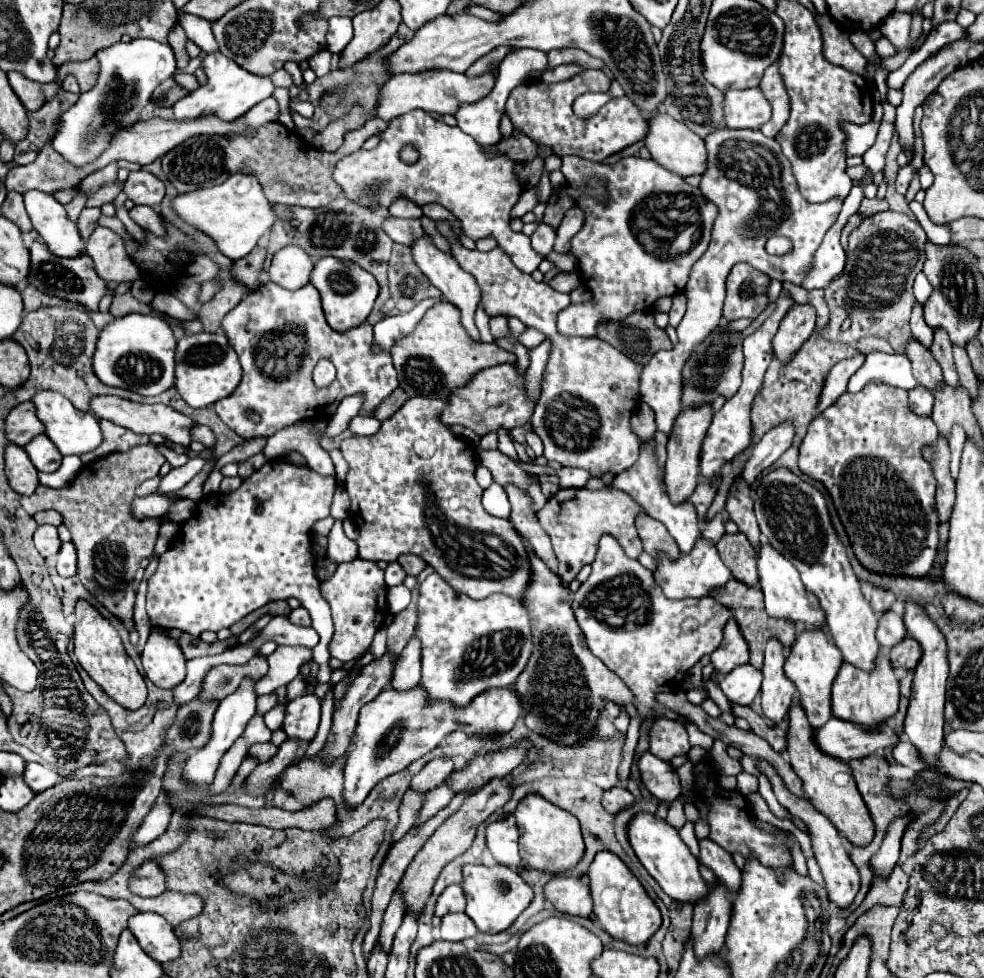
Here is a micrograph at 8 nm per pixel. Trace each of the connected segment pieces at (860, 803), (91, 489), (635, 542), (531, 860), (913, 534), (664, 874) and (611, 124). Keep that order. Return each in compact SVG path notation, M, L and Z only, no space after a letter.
M792 706L790 716L788 716L788 754L790 754L790 764L796 768L798 778L804 784L804 792L808 794L808 800L816 810L820 810L828 820L836 826L836 830L854 846L868 846L874 838L874 822L870 818L870 812L856 788L854 776L850 772L850 766L824 756L814 740L812 740L812 728L804 716L802 706Z
M148 442L144 446L134 446L126 452L114 452L82 466L70 486L58 490L38 486L32 496L20 498L20 504L28 514L36 514L38 510L56 510L62 514L64 524L72 534L72 544L78 552L80 582L110 614L122 620L128 630L134 628L132 610L136 592L132 588L132 578L140 562L146 556L152 556L160 528L158 518L148 518L142 522L134 520L130 516L130 502L136 496L136 486L146 478L158 476L158 470L164 462L166 458L156 450L156 444Z
M610 486L600 490L590 488L570 488L570 490L558 490L552 498L548 498L546 506L536 514L540 526L544 532L548 532L552 550L556 552L558 560L558 576L564 584L570 584L582 566L592 564L598 552L598 542L602 534L614 536L620 546L624 548L626 556L636 560L644 548L640 542L640 536L636 532L636 518L644 514L644 508L636 504L626 492Z
M530 792L524 796L524 800L520 800L518 808L514 810L514 818L520 832L520 858L524 866L556 874L574 868L584 856L584 840L578 820L566 810L544 800L538 792Z
M870 382L856 394L842 394L810 422L800 444L798 468L812 480L822 482L828 490L854 554L866 570L906 578L924 578L930 574L938 548L938 516L934 504L936 478L922 450L936 444L936 440L936 424L930 418L916 416L908 408L908 390L882 382Z
M638 814L628 828L630 844L642 862L642 866L648 870L648 874L658 882L658 886L676 902L690 902L696 904L698 900L704 900L708 896L708 886L702 880L698 868L698 860L692 856L688 846L680 840L678 830L674 830L668 822L656 820L652 814Z
M584 70L578 76L556 84L530 82L512 90L506 102L506 112L510 114L510 120L516 130L530 136L536 144L552 148L556 156L562 158L564 154L576 154L592 162L602 162L604 158L624 150L626 146L644 140L644 136L648 134L648 120L642 116L642 112L632 104L628 96L610 100L594 116L586 120L574 114L572 104L578 96L586 92L608 92L608 88L610 78L602 70Z

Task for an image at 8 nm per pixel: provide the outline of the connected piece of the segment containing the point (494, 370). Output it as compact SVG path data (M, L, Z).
M500 364L484 368L484 372L476 372L476 376L472 376L464 388L456 388L452 396L448 396L448 406L440 414L440 420L444 424L466 426L484 436L500 428L512 430L516 426L524 426L532 416L532 408L534 404L524 396L524 376L520 376L512 364Z

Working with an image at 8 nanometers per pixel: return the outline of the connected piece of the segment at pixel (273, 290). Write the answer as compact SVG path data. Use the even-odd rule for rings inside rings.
M266 282L258 292L248 294L234 310L230 310L222 318L220 324L222 324L222 330L226 332L230 346L236 350L238 360L242 364L242 382L238 384L236 392L230 398L218 400L214 404L214 410L228 428L232 428L236 434L240 434L246 440L260 438L260 436L268 438L268 436L276 434L278 430L296 424L298 420L326 418L326 416L330 418L336 412L338 404L346 396L354 396L354 394L364 396L364 404L358 414L374 416L374 410L378 408L378 404L398 388L396 368L392 364L390 352L374 350L376 342L374 342L372 324L362 322L356 328L350 328L344 332L332 330L324 318L318 290L312 284L306 284L304 288L292 292L292 290L280 288L278 284ZM320 358L330 358L338 372L336 380L328 388L316 388L312 382L312 370ZM250 412L260 414L262 420L256 424L254 420L250 420L250 416L248 416Z

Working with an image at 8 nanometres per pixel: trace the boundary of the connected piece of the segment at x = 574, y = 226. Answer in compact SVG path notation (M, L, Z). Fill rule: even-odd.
M578 206L570 208L556 232L556 244L554 244L554 252L560 252L560 254L566 254L568 248L570 248L570 238L582 228L584 224L584 214Z

